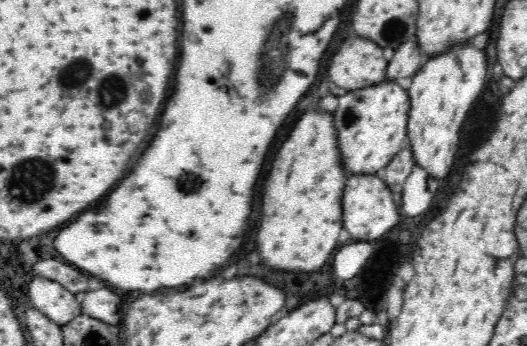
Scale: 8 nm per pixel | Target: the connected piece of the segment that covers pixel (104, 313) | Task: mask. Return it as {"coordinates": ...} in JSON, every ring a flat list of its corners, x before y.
{"coordinates":[[108,288,88,290,80,304,82,304,82,312,96,320,102,320,106,324,114,324,115,327,120,322,120,314,118,314,120,298]]}

